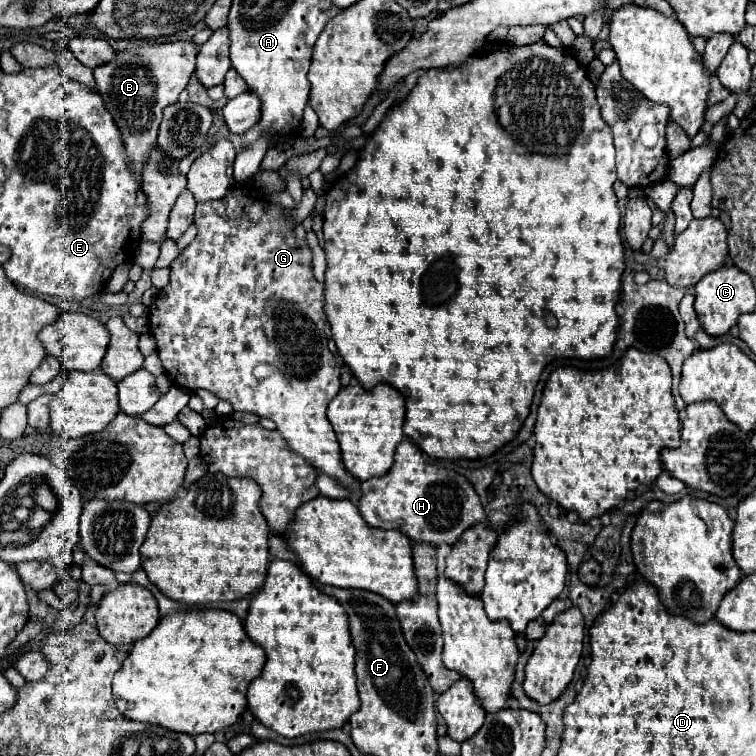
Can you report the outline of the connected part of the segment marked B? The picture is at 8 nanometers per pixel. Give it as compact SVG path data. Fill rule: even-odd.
M192 39L130 45L124 51L118 51L112 61L94 69L98 93L104 97L106 109L124 135L130 165L136 175L140 175L144 161L148 159L148 151L156 141L164 107L178 101L178 95L184 91L194 73L198 51L200 49Z

